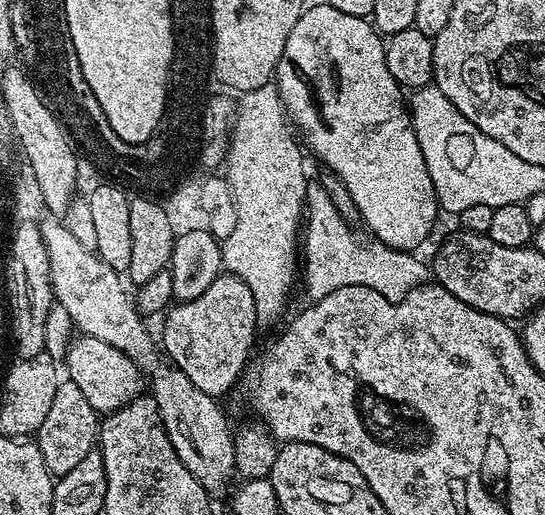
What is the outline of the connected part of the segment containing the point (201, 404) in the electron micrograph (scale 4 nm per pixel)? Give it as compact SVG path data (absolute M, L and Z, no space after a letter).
M53 217L45 218L49 219L42 218L39 224L43 245L47 249L54 300L67 309L74 328L80 334L99 337L99 341L115 345L115 349L131 357L131 361L135 361L148 378L149 375L153 378L151 394L179 461L183 461L191 477L203 485L210 497L223 494L225 486L235 479L235 449L234 432L229 431L229 423L217 404L220 402L214 396L203 393L203 389L191 385L191 377L187 377L187 373L163 358L154 336L153 339L149 336L146 320L137 310L130 292L129 295L125 292L126 284L119 272L111 269L111 265L107 265L96 253L83 249L78 238L68 232L64 222Z

